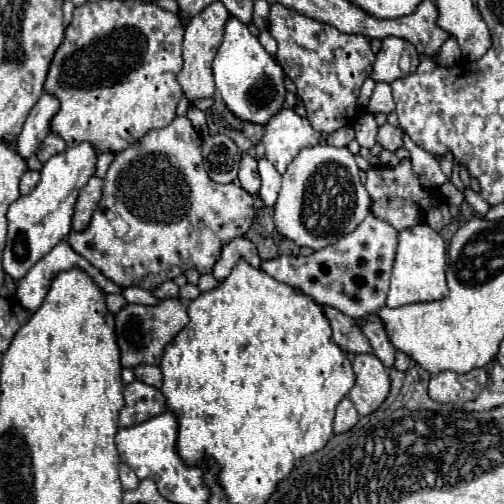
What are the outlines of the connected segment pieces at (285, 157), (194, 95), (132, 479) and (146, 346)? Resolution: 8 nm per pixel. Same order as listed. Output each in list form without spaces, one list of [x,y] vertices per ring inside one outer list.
[[[283,108],[263,126],[261,142],[265,146],[267,160],[271,160],[277,172],[283,174],[287,164],[297,156],[301,148],[321,142],[321,134],[311,128],[307,118],[295,114],[289,108]]]
[[[213,2],[207,8],[203,8],[199,14],[195,14],[187,26],[185,26],[185,38],[183,38],[183,70],[177,74],[177,82],[181,84],[181,90],[189,102],[195,102],[199,98],[209,98],[215,94],[215,82],[211,72],[211,62],[215,58],[215,52],[223,40],[223,28],[227,22],[229,12],[221,2]]]
[[[125,462],[119,466],[119,476],[121,476],[123,490],[133,490],[133,488],[139,484],[139,478],[135,476],[135,472],[133,472]]]
[[[169,298],[159,302],[157,306],[127,304],[123,310],[115,314],[115,332],[117,332],[117,344],[121,348],[121,366],[135,368],[139,364],[161,364],[165,344],[171,342],[185,324],[187,324],[187,308],[181,300]]]

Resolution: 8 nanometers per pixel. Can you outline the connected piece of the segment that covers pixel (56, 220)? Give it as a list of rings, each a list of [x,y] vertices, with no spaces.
[[[91,142],[69,146],[65,152],[49,158],[41,170],[37,188],[17,198],[7,210],[7,244],[3,250],[3,270],[13,280],[21,280],[27,270],[39,262],[55,244],[59,244],[71,230],[73,206],[79,190],[97,170],[97,150]]]

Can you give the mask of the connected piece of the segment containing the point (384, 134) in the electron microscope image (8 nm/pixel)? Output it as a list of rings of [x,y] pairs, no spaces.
[[[391,124],[381,126],[377,134],[377,144],[381,144],[385,150],[391,150],[391,152],[403,148],[403,130]]]

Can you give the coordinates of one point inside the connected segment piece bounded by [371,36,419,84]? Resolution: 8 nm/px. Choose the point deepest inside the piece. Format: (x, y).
(386, 68)

